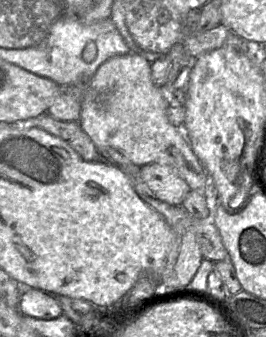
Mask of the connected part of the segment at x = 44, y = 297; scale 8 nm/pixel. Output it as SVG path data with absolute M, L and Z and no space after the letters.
M24 287L18 309L24 316L51 320L63 314L56 296L31 287Z

